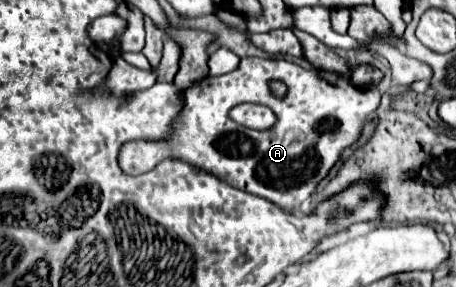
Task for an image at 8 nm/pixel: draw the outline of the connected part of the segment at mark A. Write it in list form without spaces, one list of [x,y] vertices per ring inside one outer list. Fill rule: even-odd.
[[[243,57],[239,67],[227,75],[207,77],[201,83],[191,85],[185,91],[185,107],[183,113],[173,123],[173,135],[167,141],[131,141],[125,143],[119,153],[119,165],[129,175],[139,175],[151,171],[165,157],[183,159],[199,169],[205,169],[229,185],[247,191],[251,195],[259,195],[283,209],[297,209],[303,201],[311,197],[317,183],[329,173],[329,169],[337,163],[339,155],[345,147],[353,145],[361,135],[363,121],[379,107],[381,93],[377,89],[363,91],[355,87],[347,77],[335,75],[323,69],[303,69],[285,59],[259,59],[259,57]],[[277,79],[287,85],[285,97],[275,97],[269,89],[269,83]],[[241,103],[265,105],[277,115],[277,123],[267,131],[247,129],[235,123],[229,117],[229,111]]]

